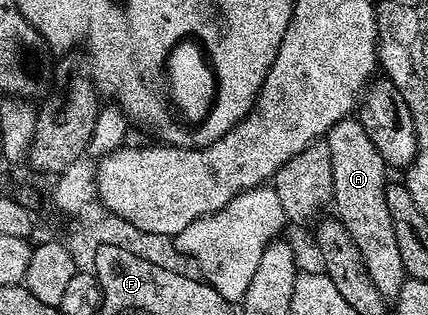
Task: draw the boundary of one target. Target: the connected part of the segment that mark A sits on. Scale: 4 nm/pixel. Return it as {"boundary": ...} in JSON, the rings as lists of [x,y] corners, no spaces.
{"boundary":[[[353,116],[332,126],[327,141],[331,148],[332,205],[337,206],[335,217],[347,232],[351,232],[351,240],[355,240],[355,248],[359,248],[359,256],[363,256],[367,276],[371,276],[375,288],[379,288],[383,295],[395,296],[403,288],[407,275],[399,256],[399,244],[395,241],[391,212],[387,212],[387,167],[383,156],[379,156],[379,148],[371,144],[371,136],[367,136],[363,124]]]}

